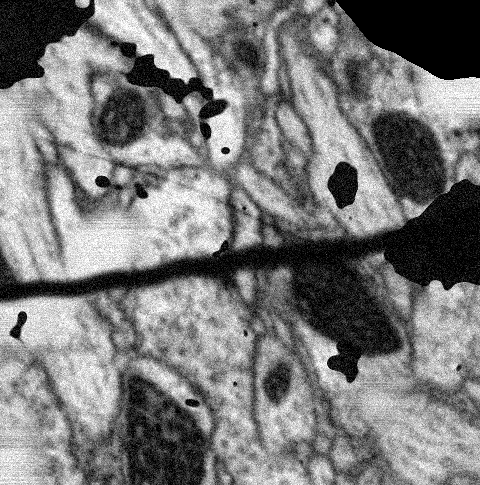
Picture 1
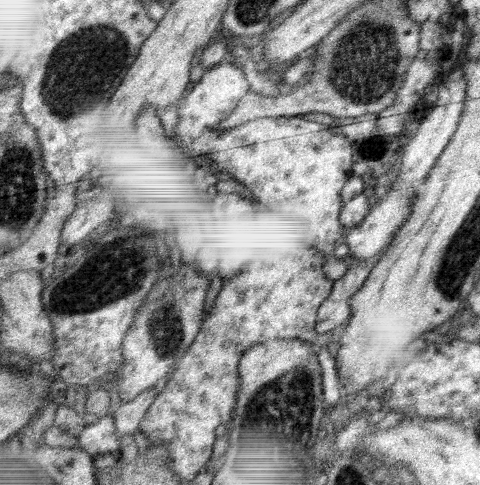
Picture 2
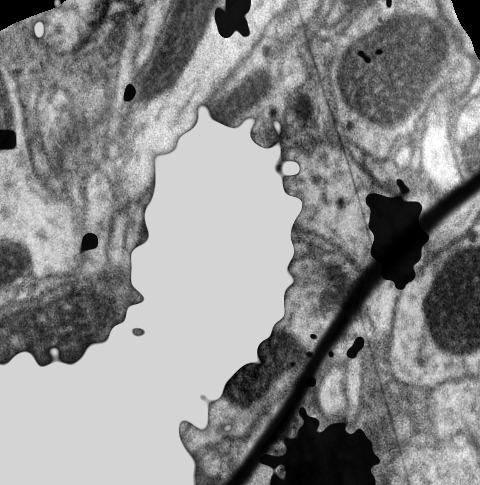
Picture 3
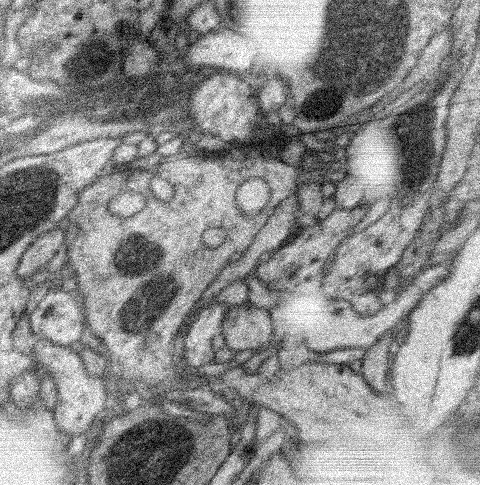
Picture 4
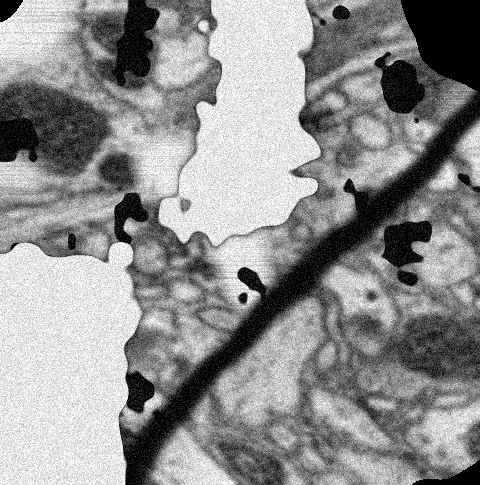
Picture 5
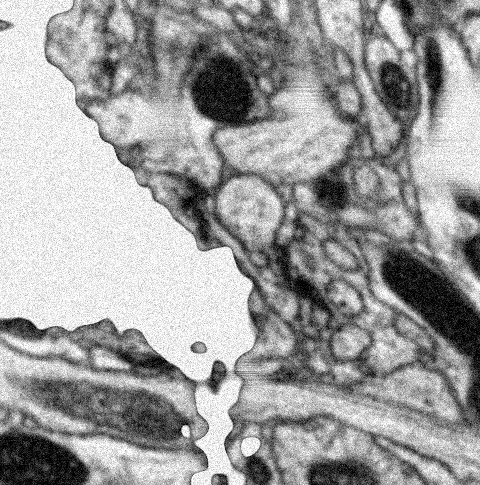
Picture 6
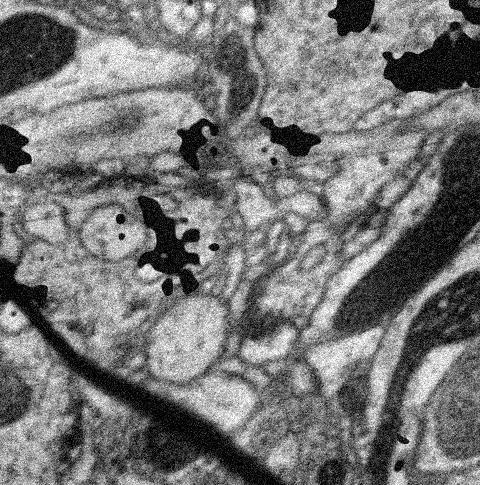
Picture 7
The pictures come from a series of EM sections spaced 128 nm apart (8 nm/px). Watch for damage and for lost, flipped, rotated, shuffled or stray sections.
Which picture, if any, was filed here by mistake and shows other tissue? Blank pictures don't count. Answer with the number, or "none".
none

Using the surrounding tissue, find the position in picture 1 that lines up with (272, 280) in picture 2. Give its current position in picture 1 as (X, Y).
(185, 290)

